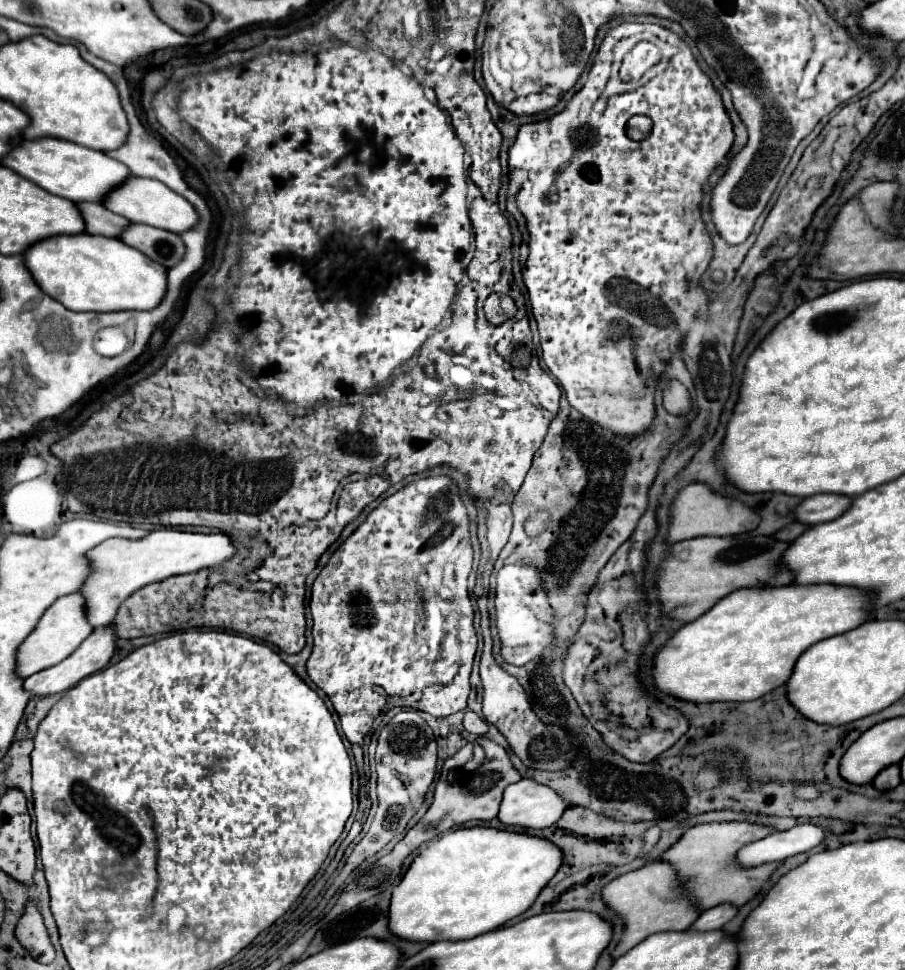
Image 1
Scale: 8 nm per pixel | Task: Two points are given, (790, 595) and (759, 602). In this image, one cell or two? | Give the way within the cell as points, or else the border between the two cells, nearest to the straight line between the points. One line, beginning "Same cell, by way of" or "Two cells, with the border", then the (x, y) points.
Same cell, by way of (774, 598)

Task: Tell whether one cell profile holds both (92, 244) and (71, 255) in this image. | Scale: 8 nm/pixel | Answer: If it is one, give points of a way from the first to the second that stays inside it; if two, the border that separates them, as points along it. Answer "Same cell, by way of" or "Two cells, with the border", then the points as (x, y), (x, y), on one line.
Same cell, by way of (78, 246)

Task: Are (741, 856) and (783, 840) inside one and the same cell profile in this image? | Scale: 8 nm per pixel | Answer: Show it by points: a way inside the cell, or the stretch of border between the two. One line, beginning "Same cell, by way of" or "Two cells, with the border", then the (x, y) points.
Same cell, by way of (762, 853)

